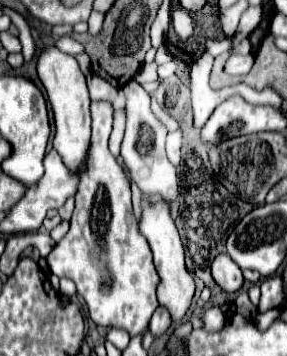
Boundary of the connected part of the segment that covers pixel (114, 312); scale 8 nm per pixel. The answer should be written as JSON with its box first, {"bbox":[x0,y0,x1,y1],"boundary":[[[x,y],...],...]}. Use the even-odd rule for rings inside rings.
{"bbox":[47,103,157,337],"boundary":[[[91,103],[91,151],[89,167],[81,175],[75,195],[75,211],[71,229],[51,249],[47,263],[53,275],[67,277],[77,285],[77,293],[85,299],[89,317],[103,327],[127,329],[131,337],[143,333],[157,309],[157,283],[151,249],[147,239],[137,231],[137,219],[131,207],[131,187],[109,151],[109,135],[113,125],[111,103]]]}

